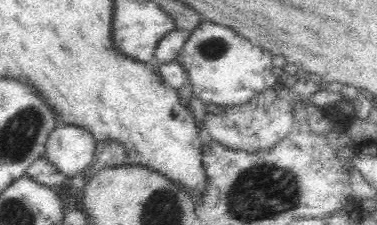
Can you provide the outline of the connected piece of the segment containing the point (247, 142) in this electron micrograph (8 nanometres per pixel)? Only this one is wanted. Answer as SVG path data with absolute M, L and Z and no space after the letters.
M303 74L305 76L305 96L295 92L293 80L291 82L277 82L273 88L265 90L263 94L257 94L255 98L251 98L245 104L239 106L227 106L223 108L223 112L219 114L207 114L203 118L203 126L205 126L205 138L213 140L213 142L221 142L225 148L231 150L241 150L241 152L259 152L259 150L271 150L273 146L277 146L277 142L281 142L293 128L293 106L305 98L305 104L309 104L309 128L317 134L317 136L327 136L331 132L335 134L345 134L349 130L349 126L353 124L353 120L357 118L357 114L353 112L351 116L341 114L341 110L325 110L317 108L315 104L311 104L311 96L315 92L319 92L319 80Z

